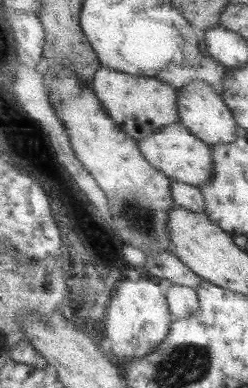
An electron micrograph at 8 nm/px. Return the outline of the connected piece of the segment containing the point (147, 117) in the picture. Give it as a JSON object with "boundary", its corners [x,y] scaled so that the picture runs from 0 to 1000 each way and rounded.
{"boundary":[[[403,173],[371,214],[387,245],[488,335],[548,363],[625,345],[649,327],[730,312],[718,273],[718,229],[629,201],[532,193]]]}

